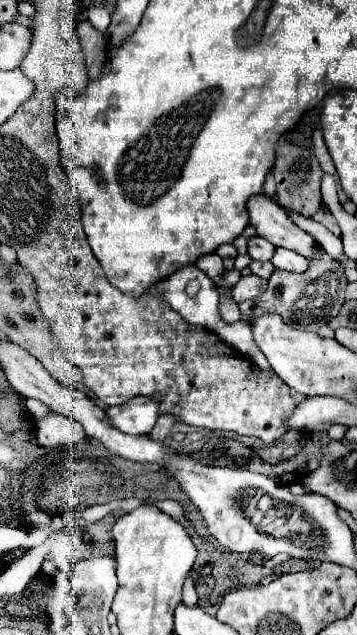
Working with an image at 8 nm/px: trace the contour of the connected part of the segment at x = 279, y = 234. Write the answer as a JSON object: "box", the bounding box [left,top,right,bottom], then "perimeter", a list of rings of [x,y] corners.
{"box":[247,194,317,256],"perimeter":[[[259,194],[259,196],[251,196],[247,200],[247,212],[249,212],[249,224],[255,228],[257,236],[263,236],[265,240],[269,240],[271,244],[275,246],[283,246],[283,248],[289,248],[289,250],[295,250],[299,252],[301,256],[313,256],[313,248],[317,246],[315,238],[307,232],[303,232],[301,228],[297,228],[291,218],[265,194]]]}

